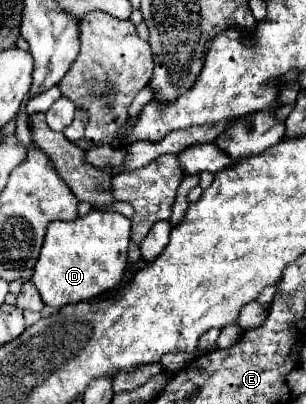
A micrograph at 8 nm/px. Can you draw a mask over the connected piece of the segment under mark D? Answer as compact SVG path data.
M91 211L75 221L53 221L47 229L41 255L31 277L43 303L49 307L65 307L117 287L127 267L131 221L115 211Z

